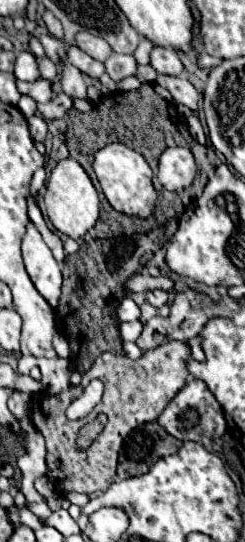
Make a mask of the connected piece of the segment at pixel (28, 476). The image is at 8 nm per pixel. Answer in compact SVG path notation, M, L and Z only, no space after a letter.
M21 417L19 419L21 429L27 433L28 439L33 439L33 457L30 451L27 455L18 458L17 466L21 472L21 490L28 502L40 502L43 497L37 492L34 487L34 482L37 477L46 475L46 445L43 435L37 429L29 417Z

